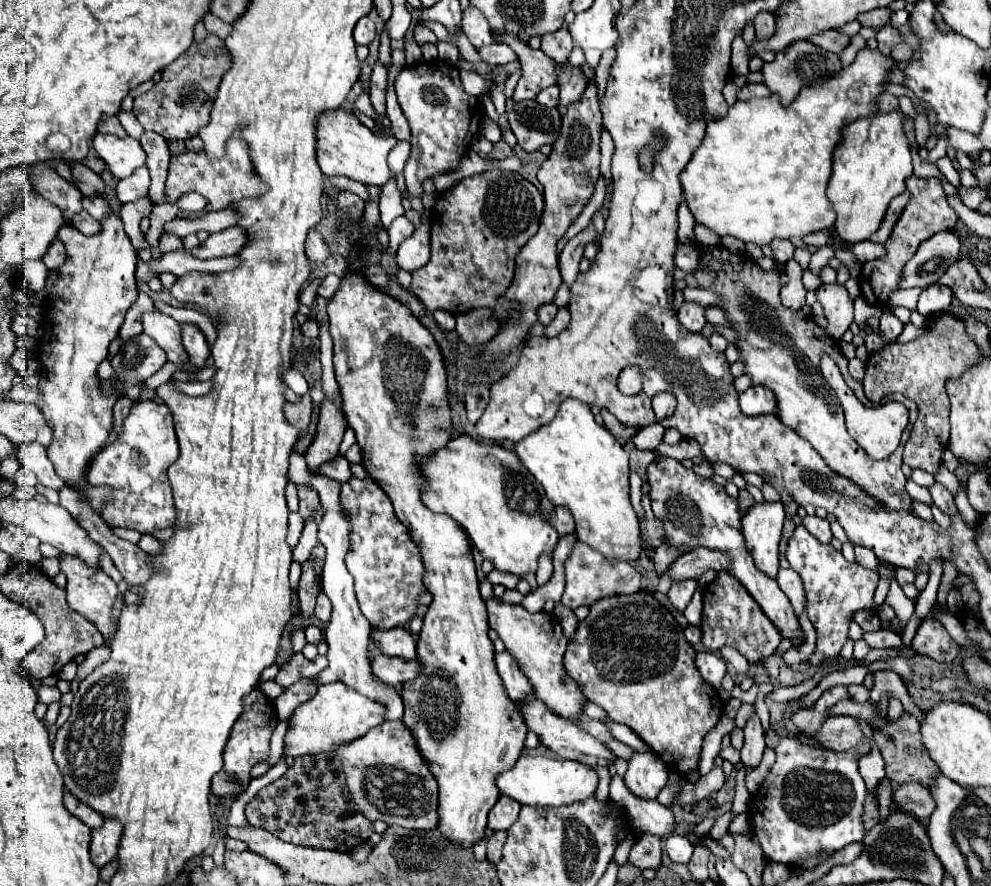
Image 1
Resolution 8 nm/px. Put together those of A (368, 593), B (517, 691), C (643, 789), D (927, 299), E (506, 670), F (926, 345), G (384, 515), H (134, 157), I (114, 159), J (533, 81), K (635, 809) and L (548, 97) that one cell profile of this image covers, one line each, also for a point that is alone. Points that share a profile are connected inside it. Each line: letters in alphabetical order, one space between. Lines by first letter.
A G
B E
C
D
F
H I
J
K
L

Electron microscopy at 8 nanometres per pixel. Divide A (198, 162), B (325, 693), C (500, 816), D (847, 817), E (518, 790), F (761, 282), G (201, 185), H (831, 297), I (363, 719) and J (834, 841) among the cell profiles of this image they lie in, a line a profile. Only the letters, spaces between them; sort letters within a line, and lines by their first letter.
A G
B I
C
D J
E
F
H

